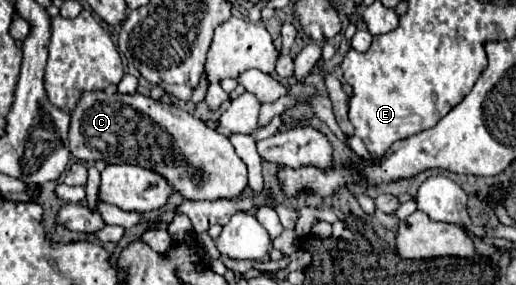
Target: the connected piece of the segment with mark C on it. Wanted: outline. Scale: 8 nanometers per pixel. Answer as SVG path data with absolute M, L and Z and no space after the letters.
M92 91L82 95L72 113L70 153L80 161L102 159L106 163L148 167L190 201L236 199L248 187L246 163L236 155L226 135L206 127L204 121L176 105L166 105L138 93L106 95L104 91Z

